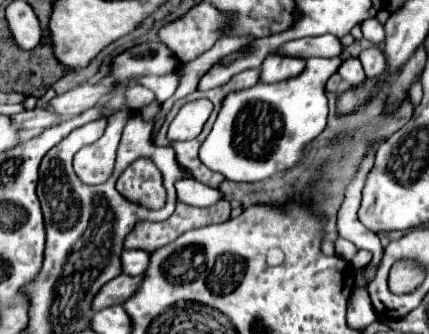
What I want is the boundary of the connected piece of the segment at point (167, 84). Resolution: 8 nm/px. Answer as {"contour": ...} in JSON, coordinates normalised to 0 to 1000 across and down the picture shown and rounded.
{"contour":[[[417,183],[417,207],[389,219],[389,225],[338,225],[338,231],[324,231],[315,249],[319,254],[333,254],[343,266],[352,266],[361,278],[361,296],[371,308],[389,302],[408,266],[417,260],[417,237],[427,225],[427,183]]]}

